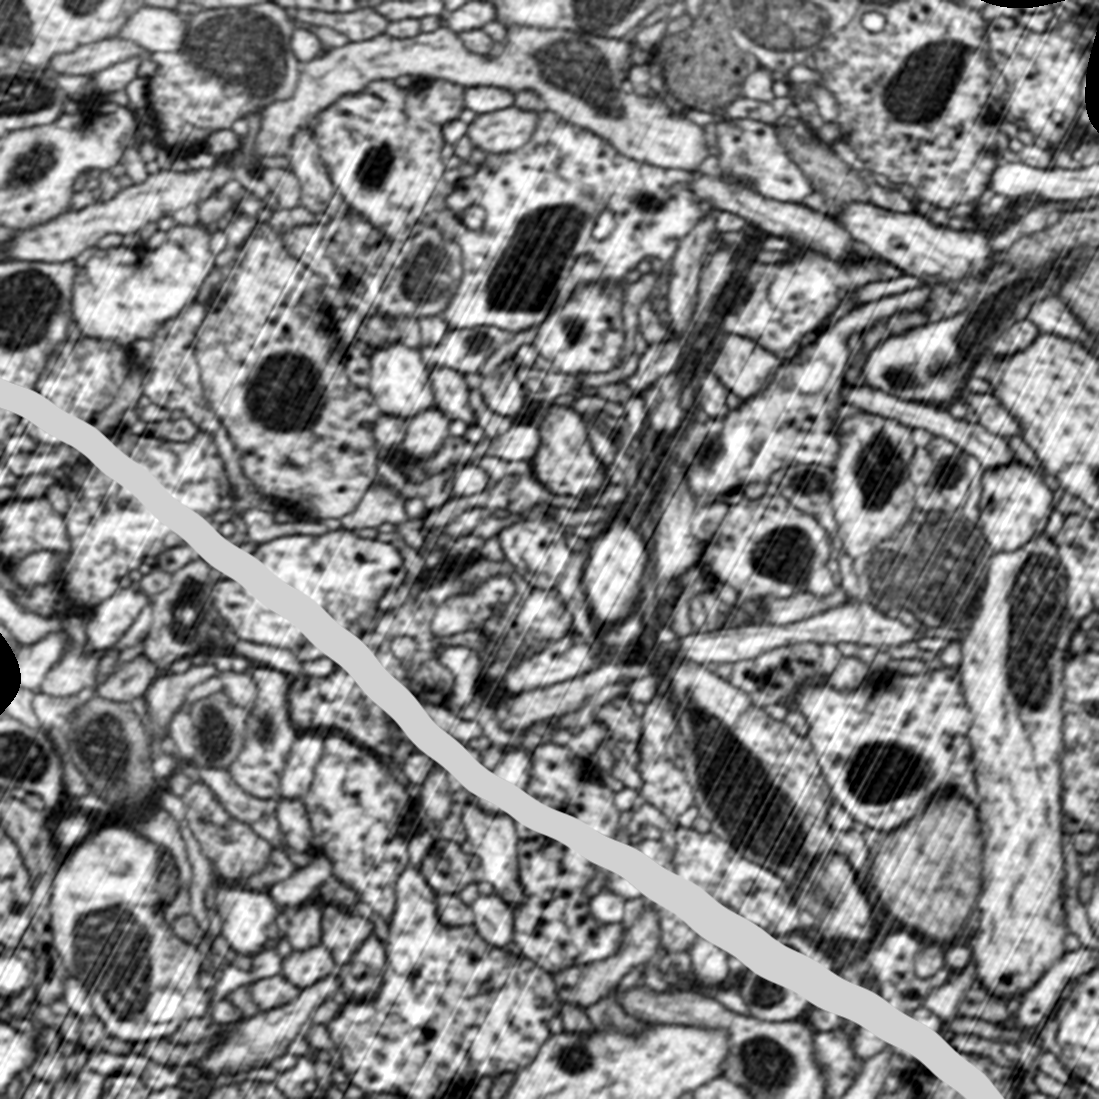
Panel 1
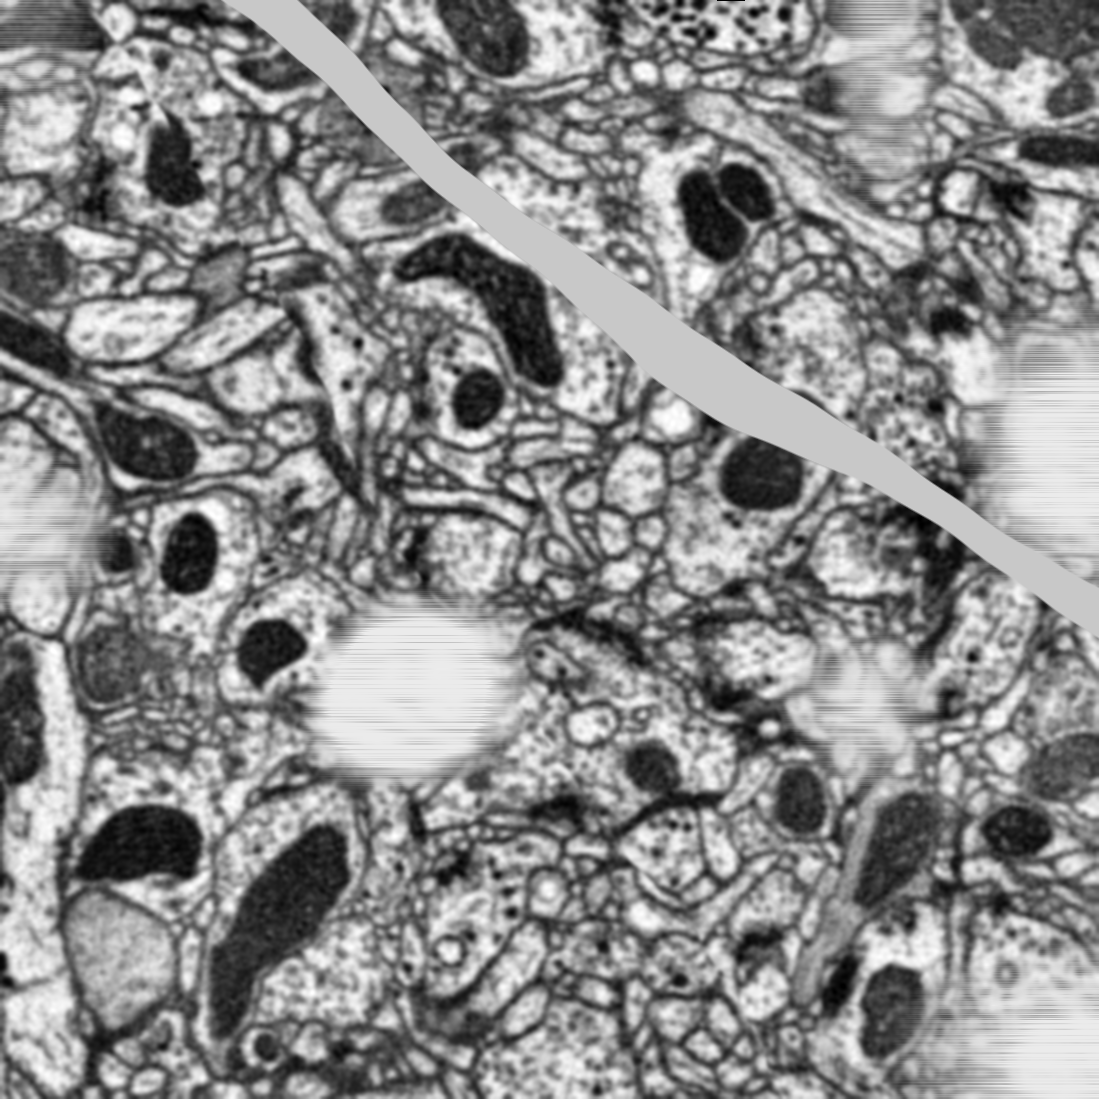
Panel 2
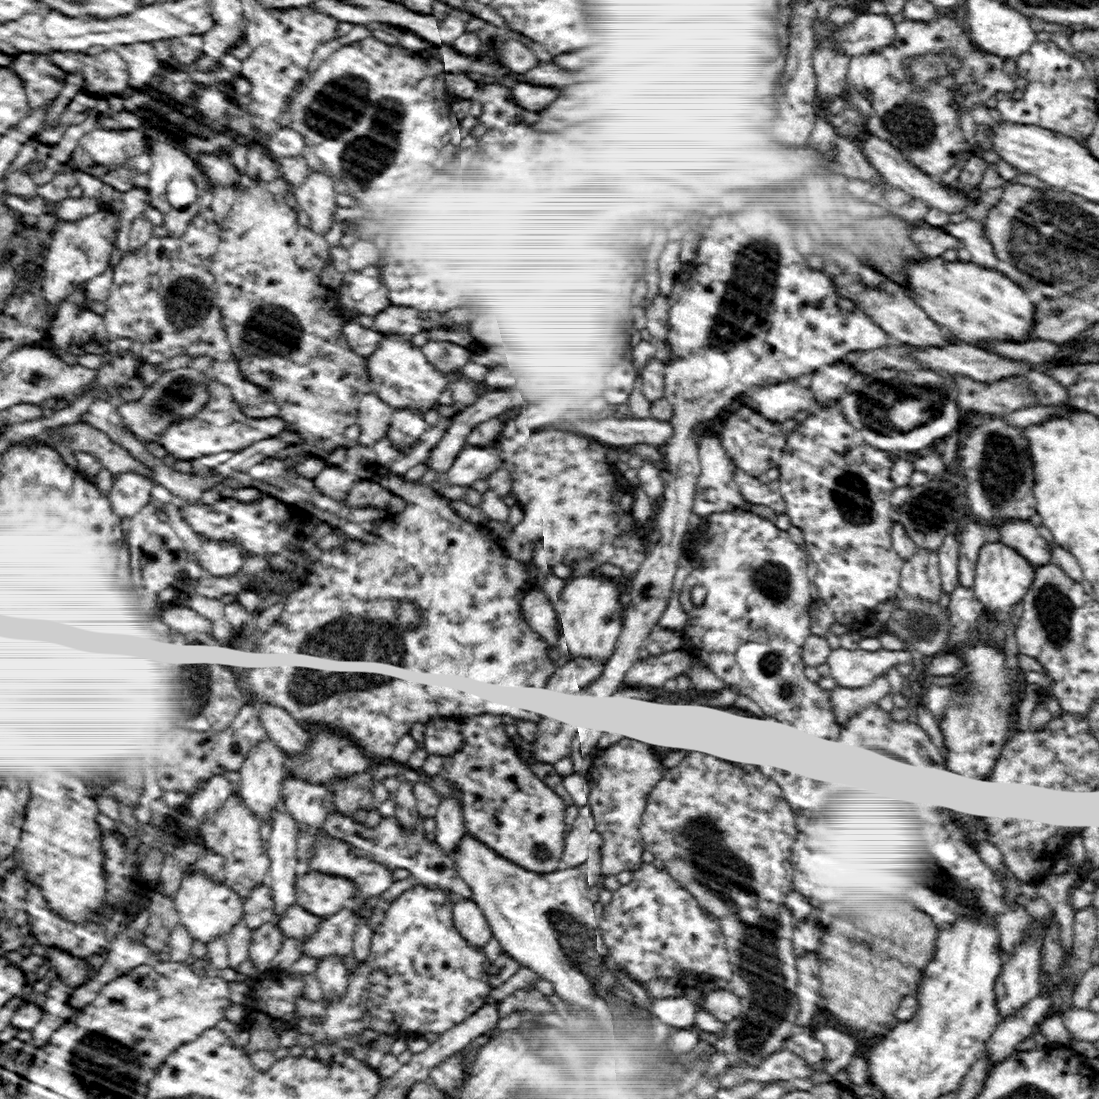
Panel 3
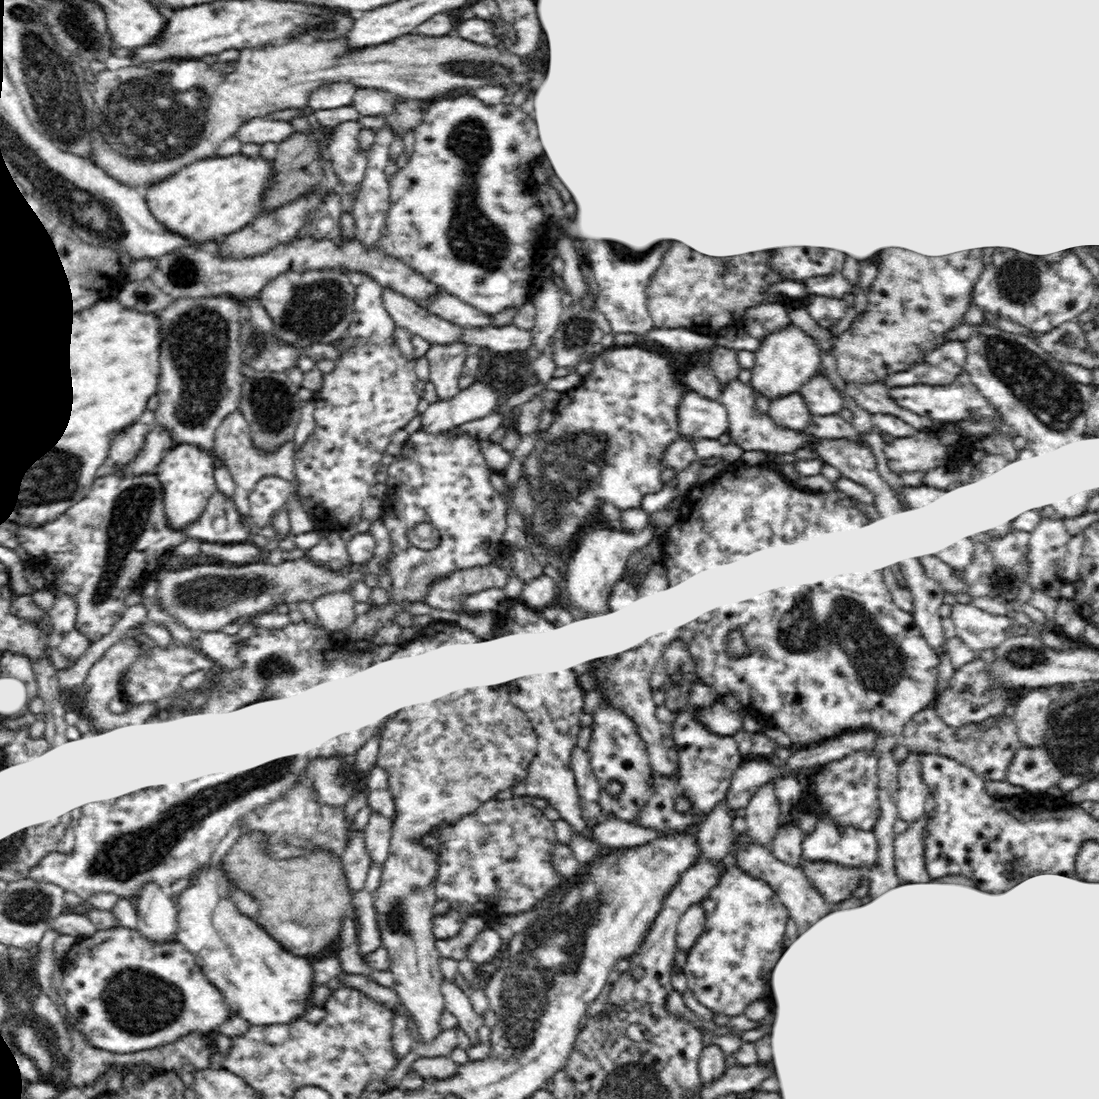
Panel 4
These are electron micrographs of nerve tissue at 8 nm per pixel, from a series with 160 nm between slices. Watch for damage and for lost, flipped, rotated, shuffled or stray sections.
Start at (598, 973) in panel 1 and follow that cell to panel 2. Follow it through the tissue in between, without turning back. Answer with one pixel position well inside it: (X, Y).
(460, 1087)

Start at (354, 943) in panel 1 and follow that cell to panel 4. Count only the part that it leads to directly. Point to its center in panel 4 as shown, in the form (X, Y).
(837, 884)

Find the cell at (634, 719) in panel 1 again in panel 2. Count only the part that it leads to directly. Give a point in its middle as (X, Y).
(536, 766)

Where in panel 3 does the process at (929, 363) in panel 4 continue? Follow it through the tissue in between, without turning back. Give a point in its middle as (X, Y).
(164, 294)

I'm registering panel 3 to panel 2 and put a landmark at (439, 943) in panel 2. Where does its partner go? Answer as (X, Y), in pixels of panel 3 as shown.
(554, 840)

